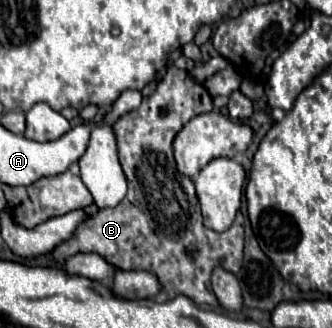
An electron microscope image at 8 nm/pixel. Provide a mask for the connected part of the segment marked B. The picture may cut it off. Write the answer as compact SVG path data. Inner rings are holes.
M170 66L166 76L158 82L156 92L112 124L118 140L120 164L128 178L126 198L116 208L102 208L96 216L88 216L68 242L50 252L50 258L64 262L78 252L94 252L118 270L152 272L160 280L168 300L186 294L198 306L208 304L216 308L218 300L212 292L210 276L216 266L232 274L240 270L244 218L238 212L226 234L208 230L202 224L194 182L178 172L172 150L172 142L182 126L194 116L212 110L214 104L208 90L200 82L194 82L188 72ZM164 108L168 110L166 114L162 112Z

